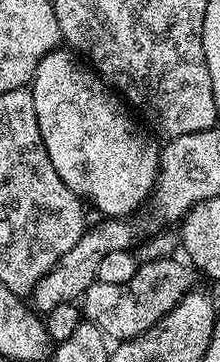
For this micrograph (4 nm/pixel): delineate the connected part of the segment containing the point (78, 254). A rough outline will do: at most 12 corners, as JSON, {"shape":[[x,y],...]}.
{"shape":[[125,217],[92,224],[33,286],[38,312],[77,303],[107,253],[142,234]]}

